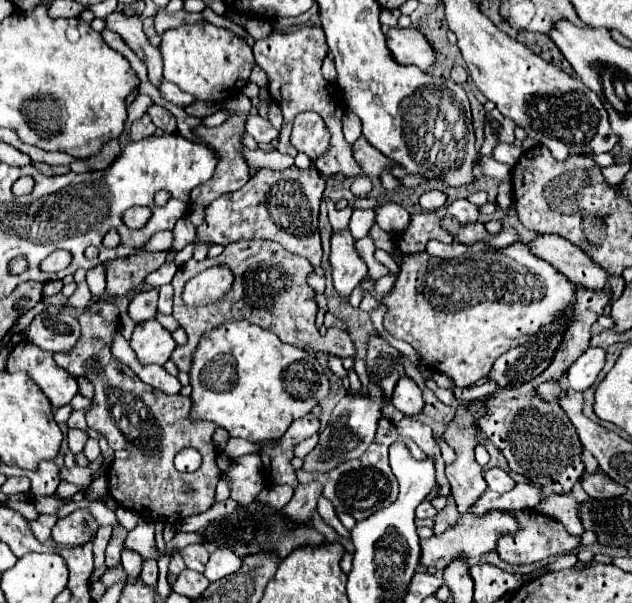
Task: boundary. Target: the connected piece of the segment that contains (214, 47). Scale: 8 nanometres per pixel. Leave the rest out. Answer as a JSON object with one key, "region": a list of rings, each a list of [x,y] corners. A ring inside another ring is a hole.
{"region":[[[209,22],[167,30],[159,50],[165,62],[165,80],[177,84],[181,90],[203,102],[225,102],[237,96],[249,82],[249,74],[255,64],[253,50],[245,40]]]}

